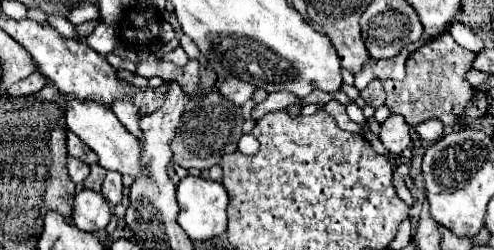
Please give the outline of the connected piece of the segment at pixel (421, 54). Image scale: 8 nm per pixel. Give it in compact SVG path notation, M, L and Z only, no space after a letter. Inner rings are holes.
M444 32L426 42L422 48L412 52L406 60L406 78L402 82L386 80L384 90L388 94L386 106L390 106L392 114L400 114L406 118L410 126L416 126L418 122L436 118L444 126L454 126L456 116L452 114L454 104L468 104L468 100L474 96L472 86L464 80L464 74L472 68L476 54L462 48L454 42L454 38Z

